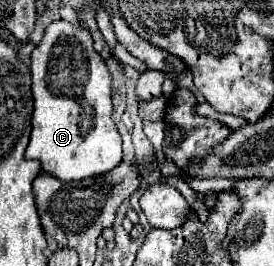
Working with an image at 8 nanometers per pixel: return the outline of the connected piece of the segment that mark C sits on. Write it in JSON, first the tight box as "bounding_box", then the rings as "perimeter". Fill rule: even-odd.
{"bounding_box":[26,20,122,182],"perimeter":[[[66,20],[52,22],[30,58],[34,114],[26,158],[40,160],[42,172],[64,182],[84,180],[118,166],[122,138],[112,122],[112,78],[106,62],[92,48],[90,32]]]}

